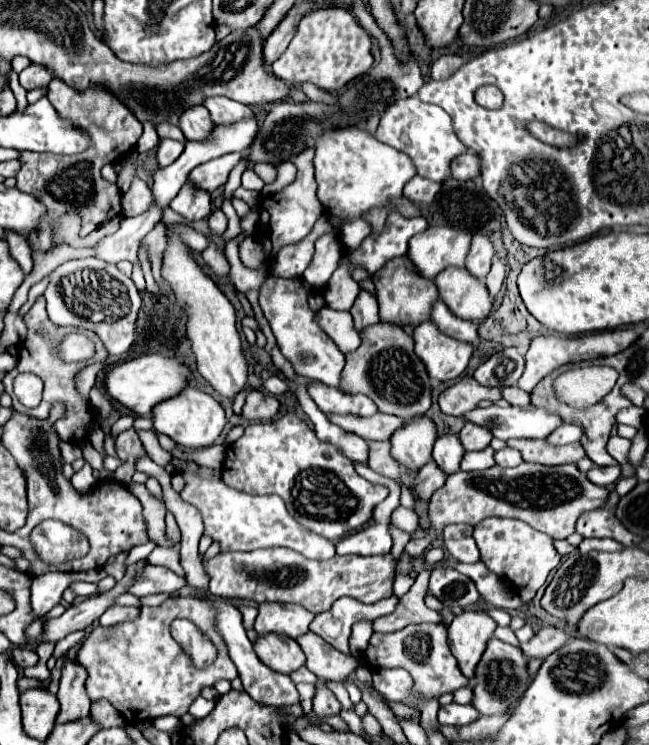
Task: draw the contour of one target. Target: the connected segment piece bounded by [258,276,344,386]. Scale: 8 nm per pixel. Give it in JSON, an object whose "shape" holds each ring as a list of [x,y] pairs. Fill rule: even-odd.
{"shape":[[[268,276],[264,280],[264,284],[260,286],[258,304],[272,328],[280,354],[292,364],[294,372],[300,376],[320,380],[326,386],[338,386],[340,372],[344,368],[344,354],[328,338],[328,334],[320,328],[318,312],[310,310],[310,306],[308,306],[308,294],[312,290],[314,288],[310,284],[306,284],[306,280],[300,280],[300,278],[286,280],[286,278]]]}

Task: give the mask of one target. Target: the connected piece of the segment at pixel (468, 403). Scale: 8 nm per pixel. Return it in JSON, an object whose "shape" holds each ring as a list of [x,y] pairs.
{"shape":[[[472,376],[460,378],[454,386],[446,388],[440,398],[440,410],[450,416],[462,416],[468,410],[474,410],[478,402],[489,400],[492,402],[502,398],[501,389],[498,387],[482,386]]]}

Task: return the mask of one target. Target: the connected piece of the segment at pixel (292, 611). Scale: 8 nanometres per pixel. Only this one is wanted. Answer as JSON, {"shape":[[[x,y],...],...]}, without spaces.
{"shape":[[[260,604],[258,606],[258,618],[256,618],[256,632],[258,634],[284,634],[290,638],[298,638],[308,632],[310,622],[314,620],[314,614],[304,610],[298,604]]]}

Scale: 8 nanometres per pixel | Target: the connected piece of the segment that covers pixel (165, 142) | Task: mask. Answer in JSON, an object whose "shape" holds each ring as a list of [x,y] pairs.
{"shape":[[[162,138],[160,144],[158,144],[158,148],[156,148],[156,156],[158,156],[160,166],[164,168],[164,166],[172,164],[182,154],[182,150],[184,150],[182,142],[172,140],[172,138]]]}

